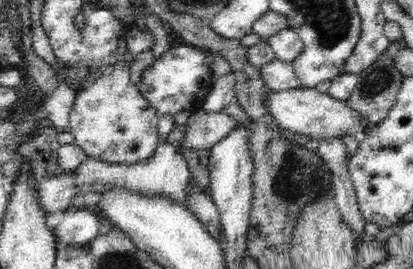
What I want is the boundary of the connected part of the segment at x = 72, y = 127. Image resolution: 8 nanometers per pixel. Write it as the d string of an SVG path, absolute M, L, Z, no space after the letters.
M119 65L109 75L94 81L78 93L68 119L68 133L74 137L73 145L85 153L107 163L135 165L149 161L159 145L157 110L141 96L131 81L129 65Z

